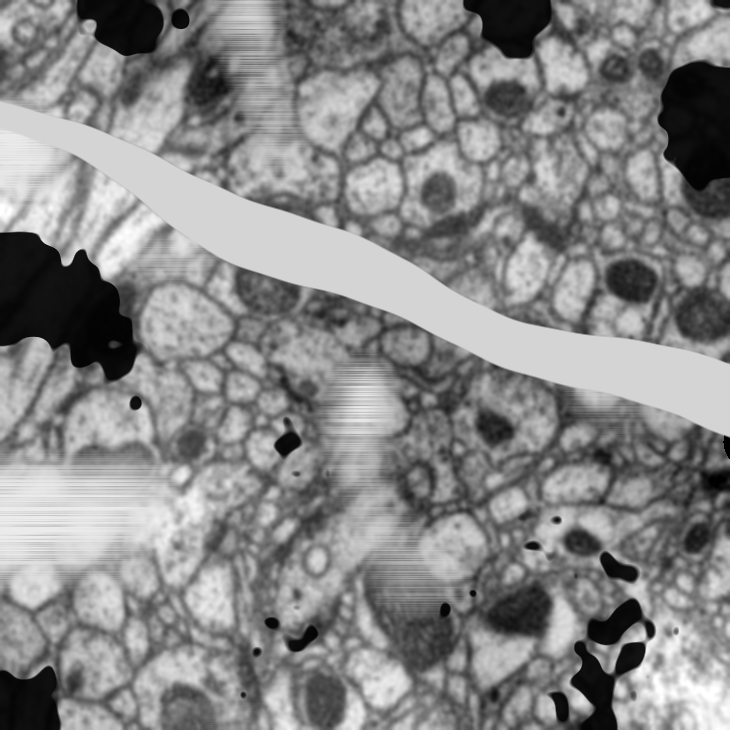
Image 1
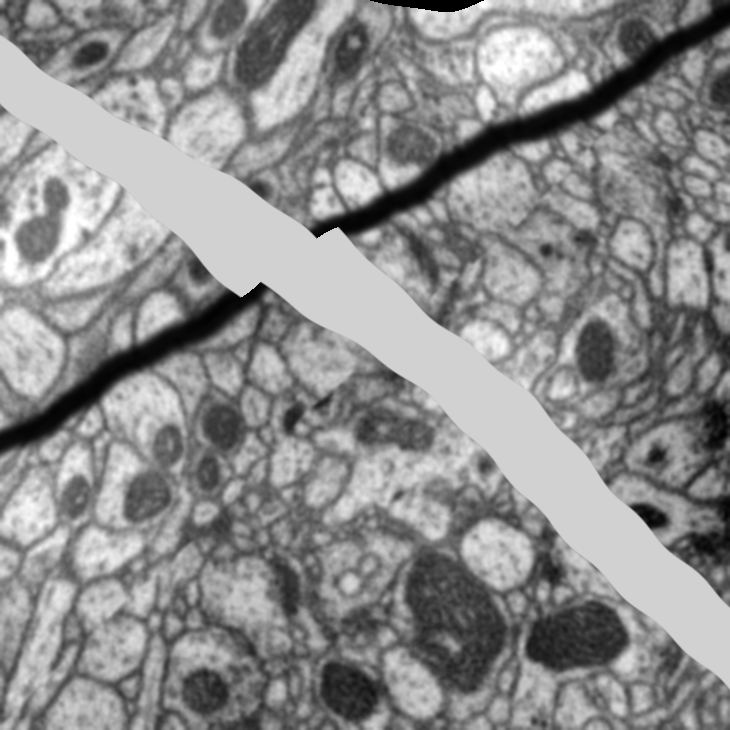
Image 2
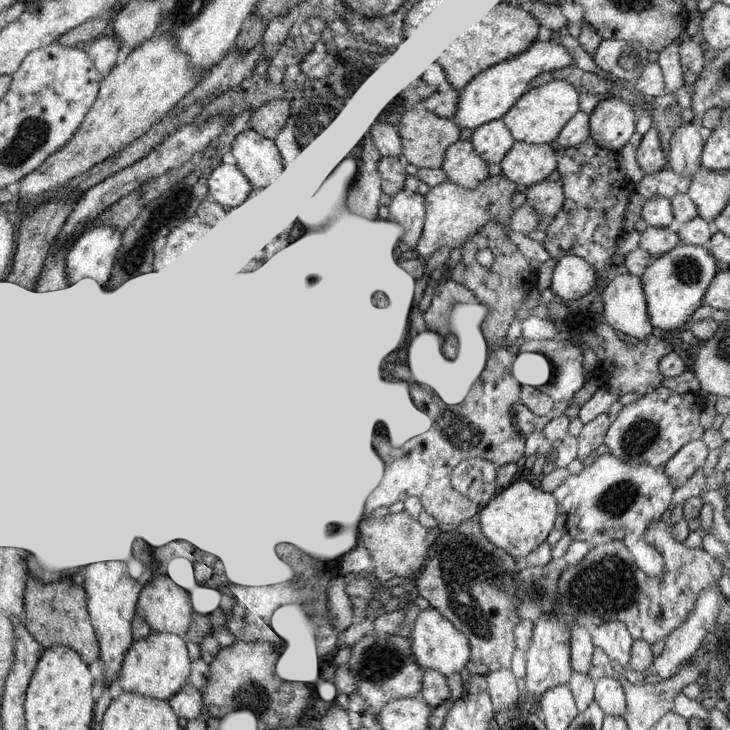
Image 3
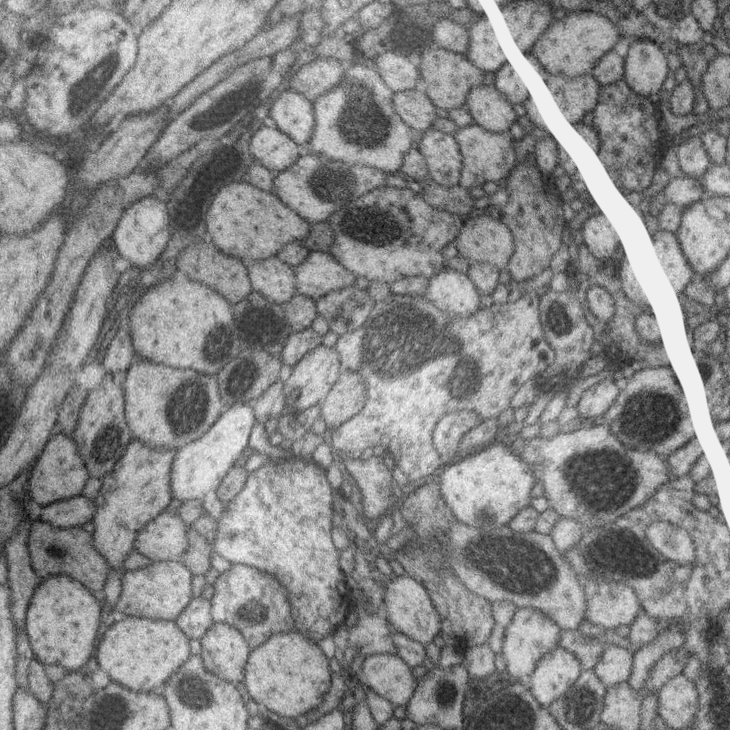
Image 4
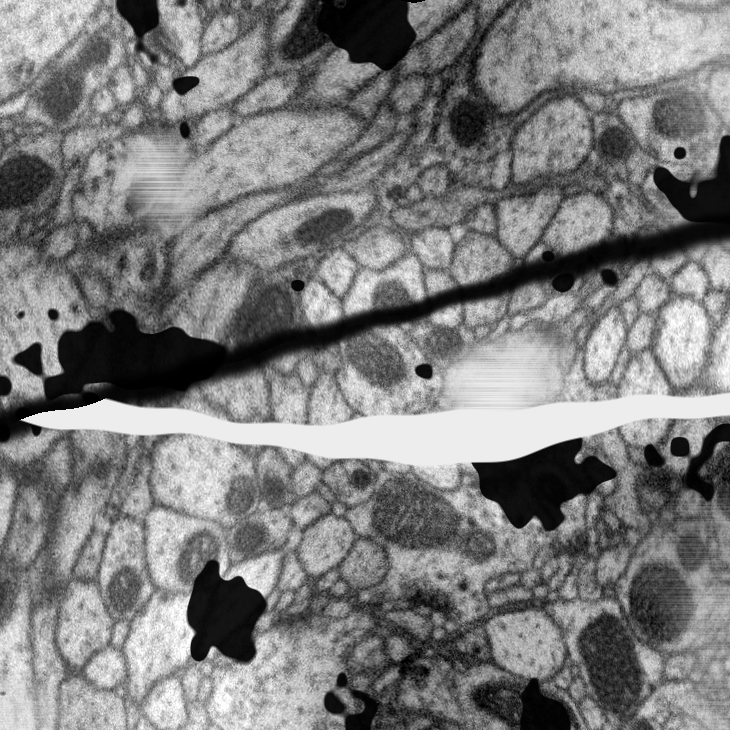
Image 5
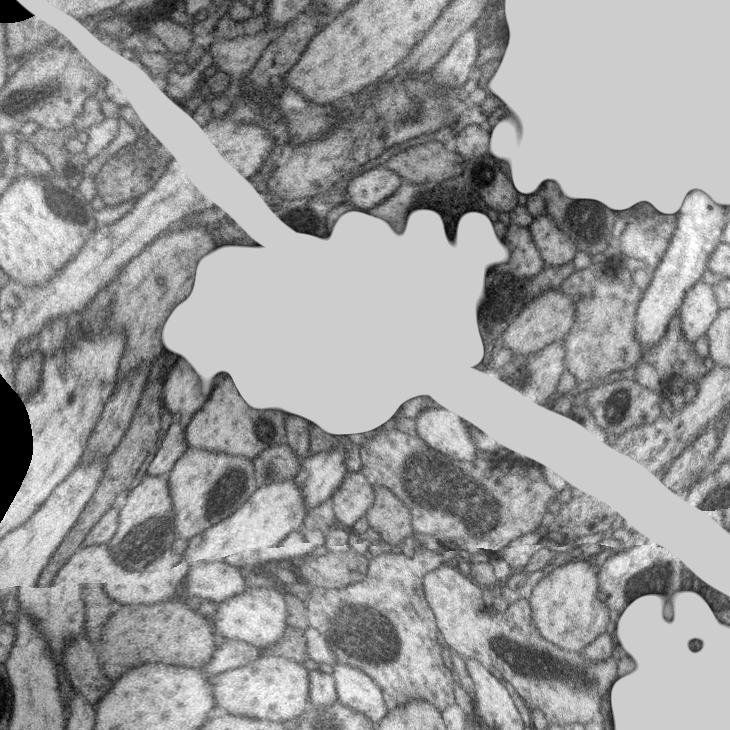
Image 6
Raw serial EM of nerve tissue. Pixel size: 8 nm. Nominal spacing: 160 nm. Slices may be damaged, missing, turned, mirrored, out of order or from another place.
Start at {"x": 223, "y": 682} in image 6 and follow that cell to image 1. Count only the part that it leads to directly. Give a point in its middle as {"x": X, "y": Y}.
{"x": 93, "y": 665}

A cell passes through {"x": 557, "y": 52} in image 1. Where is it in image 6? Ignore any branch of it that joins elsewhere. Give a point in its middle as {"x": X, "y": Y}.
{"x": 701, "y": 210}

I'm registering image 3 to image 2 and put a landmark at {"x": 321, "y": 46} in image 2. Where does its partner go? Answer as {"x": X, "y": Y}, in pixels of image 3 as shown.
{"x": 233, "y": 19}

